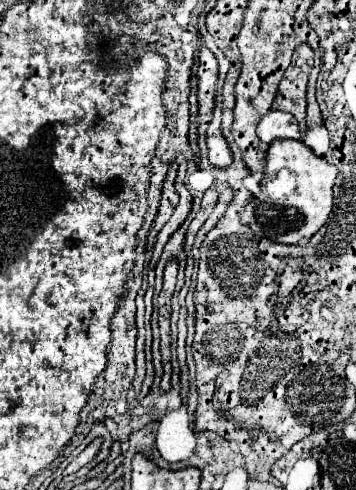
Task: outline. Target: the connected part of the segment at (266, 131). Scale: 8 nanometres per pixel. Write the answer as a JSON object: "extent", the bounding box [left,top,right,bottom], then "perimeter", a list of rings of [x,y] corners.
{"extent":[256,109,300,143],"perimeter":[[[270,109],[256,129],[260,141],[270,143],[274,139],[300,139],[300,127],[294,115],[278,109]]]}

